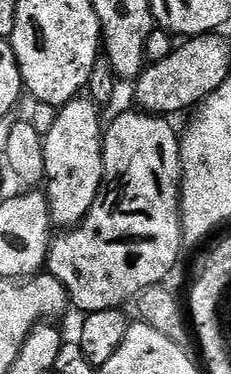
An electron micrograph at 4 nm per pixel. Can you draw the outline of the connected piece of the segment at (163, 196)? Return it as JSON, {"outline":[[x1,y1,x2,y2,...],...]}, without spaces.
{"outline":[[134,109,135,111,123,111,111,124,106,124,103,133,103,180,101,181,101,189,97,193,97,201,93,201,93,205,89,209,89,213,79,222,77,227,64,230,62,233,56,234,51,241,51,248,47,250,46,270,53,276,57,277,57,281,61,281,61,285,65,285,67,290,67,298,72,308,83,311,82,313,90,313,92,311,113,311,122,308,122,303,134,300,142,291,150,287,156,287,164,282,163,279,175,266,179,263,179,254,185,250,183,241,183,220,179,213,179,188,183,181,183,162,181,161,181,153,179,145,181,142,180,132,171,128,172,120,161,115,148,115,142,109]]}

